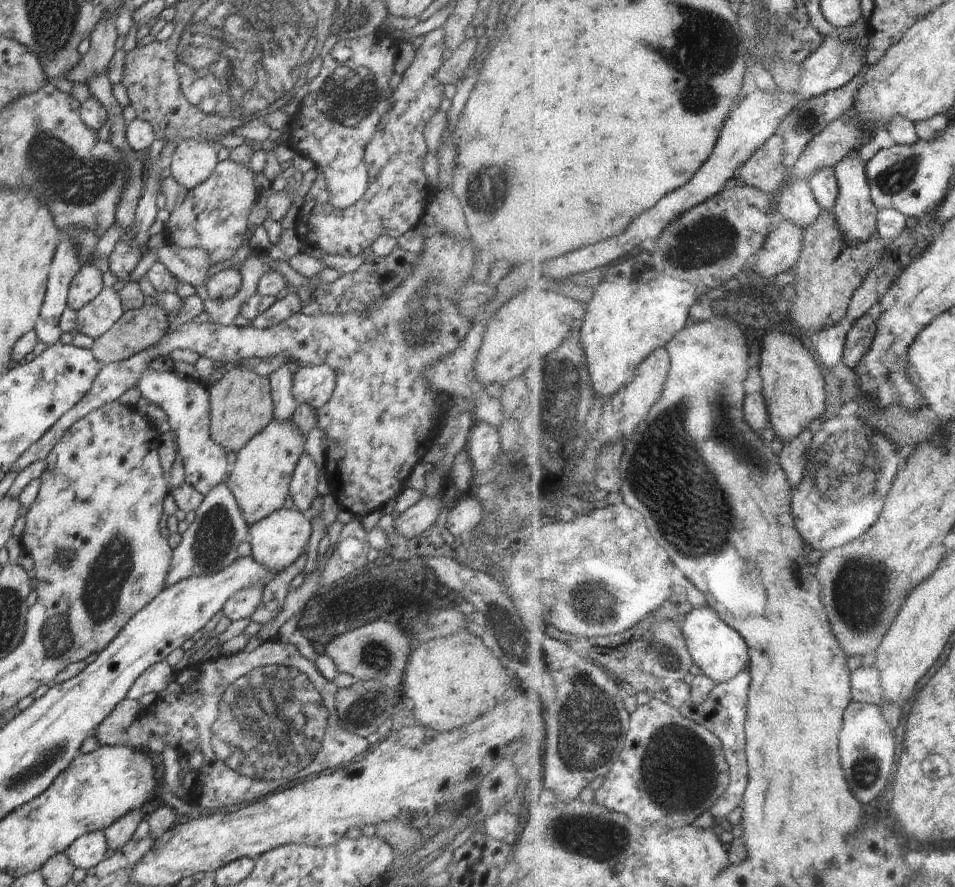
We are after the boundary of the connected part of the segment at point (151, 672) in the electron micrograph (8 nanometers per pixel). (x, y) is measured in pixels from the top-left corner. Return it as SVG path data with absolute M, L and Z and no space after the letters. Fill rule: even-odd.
M165 660L154 664L138 676L136 683L130 688L126 698L138 701L141 696L150 692L156 693L158 698L164 698L165 688L177 677L177 673L174 672L174 668L169 667Z

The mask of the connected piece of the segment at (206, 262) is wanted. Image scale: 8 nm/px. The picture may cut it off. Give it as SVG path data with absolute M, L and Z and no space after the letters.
M175 244L158 248L156 258L178 281L194 287L207 285L208 271L214 265L202 248L182 249Z

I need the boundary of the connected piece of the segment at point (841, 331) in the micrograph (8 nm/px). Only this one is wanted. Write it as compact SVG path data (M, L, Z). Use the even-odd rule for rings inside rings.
M840 323L820 333L814 345L819 362L831 369L837 368L842 358L844 359L848 336L849 332L846 332L846 328Z

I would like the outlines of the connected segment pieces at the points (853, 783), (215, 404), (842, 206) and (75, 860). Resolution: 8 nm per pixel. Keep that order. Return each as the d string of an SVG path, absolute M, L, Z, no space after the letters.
M853 701L845 713L845 724L840 734L840 753L851 792L864 805L869 805L883 795L896 764L896 727L877 705Z
M239 367L227 371L220 380L208 387L210 398L210 433L212 441L223 447L227 454L238 453L256 437L272 420L274 404L269 378L260 376L251 369Z
M855 152L841 161L837 167L840 197L835 214L845 238L854 245L870 241L879 233L879 209L872 199L871 181L868 179L867 163Z
M95 831L78 838L65 854L71 859L72 865L78 869L86 869L99 864L108 850L108 844L102 831Z

